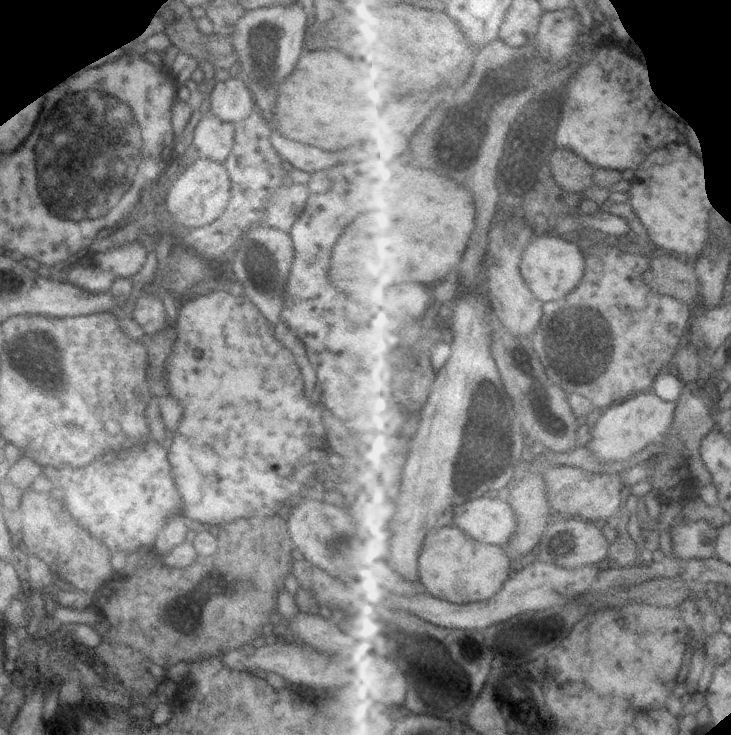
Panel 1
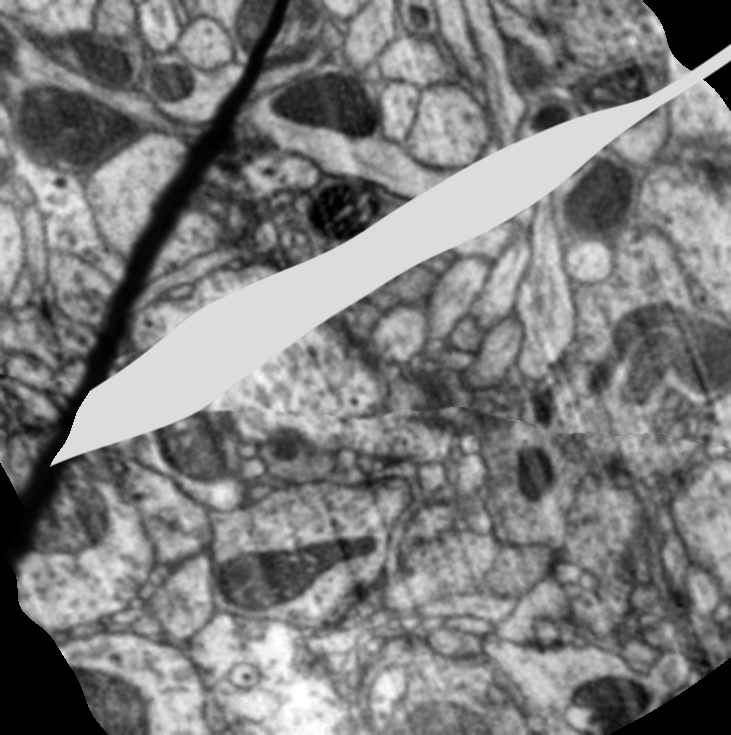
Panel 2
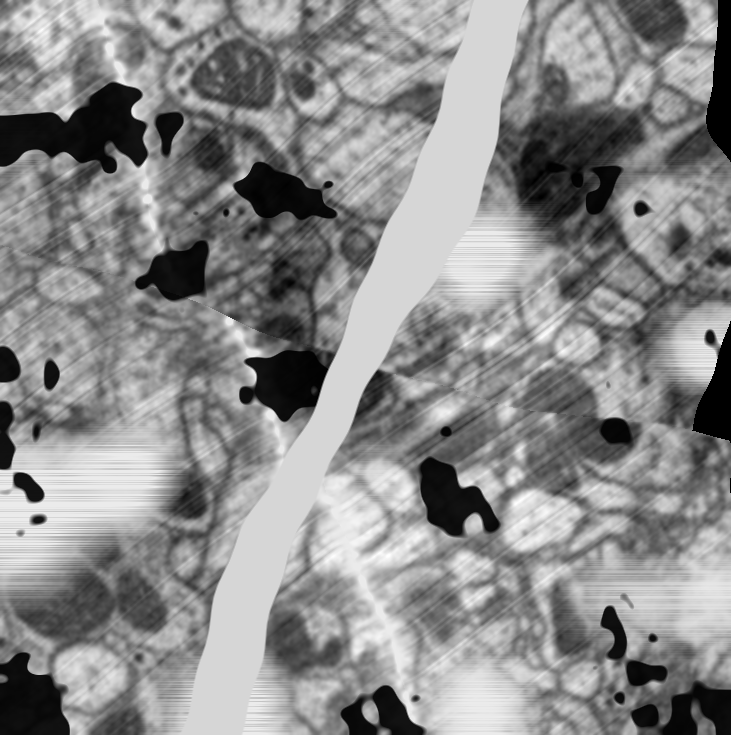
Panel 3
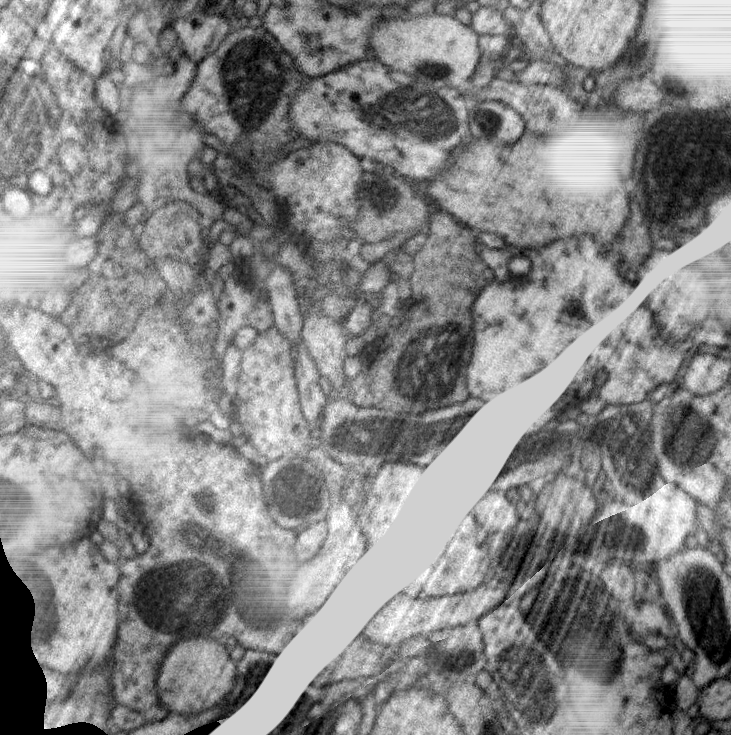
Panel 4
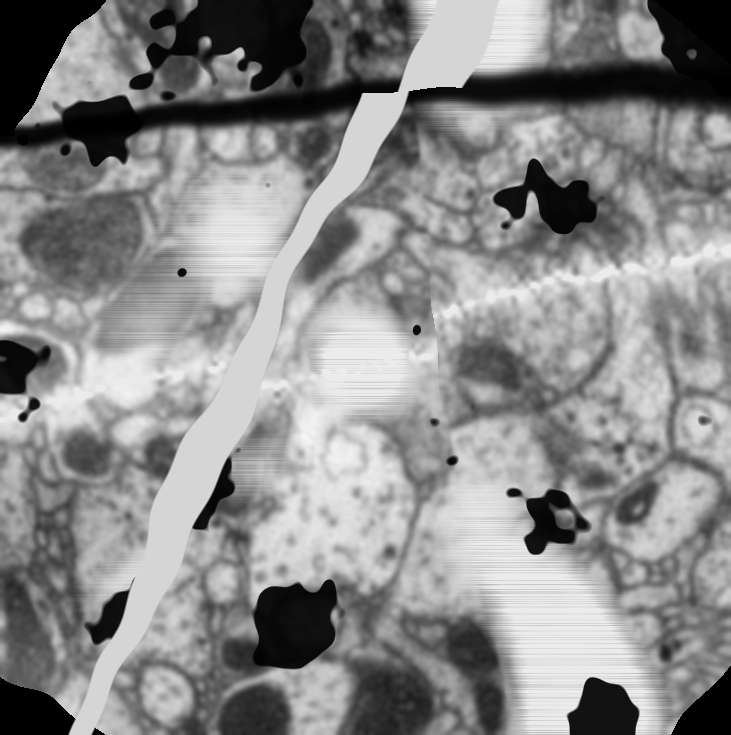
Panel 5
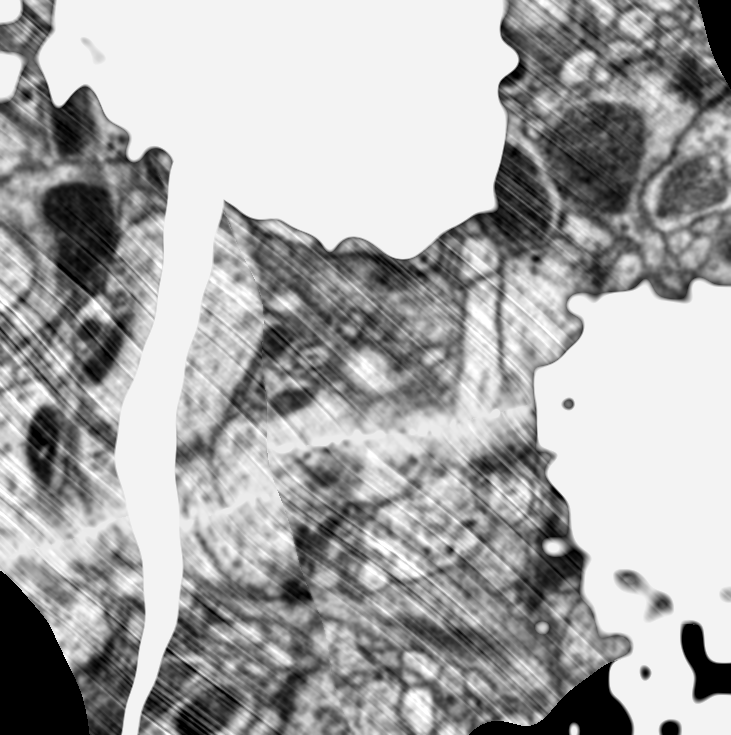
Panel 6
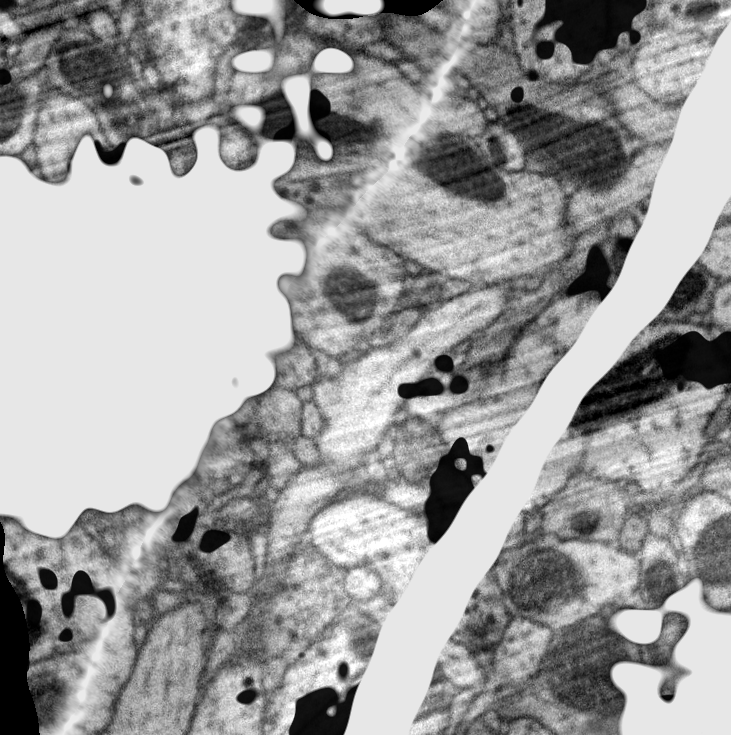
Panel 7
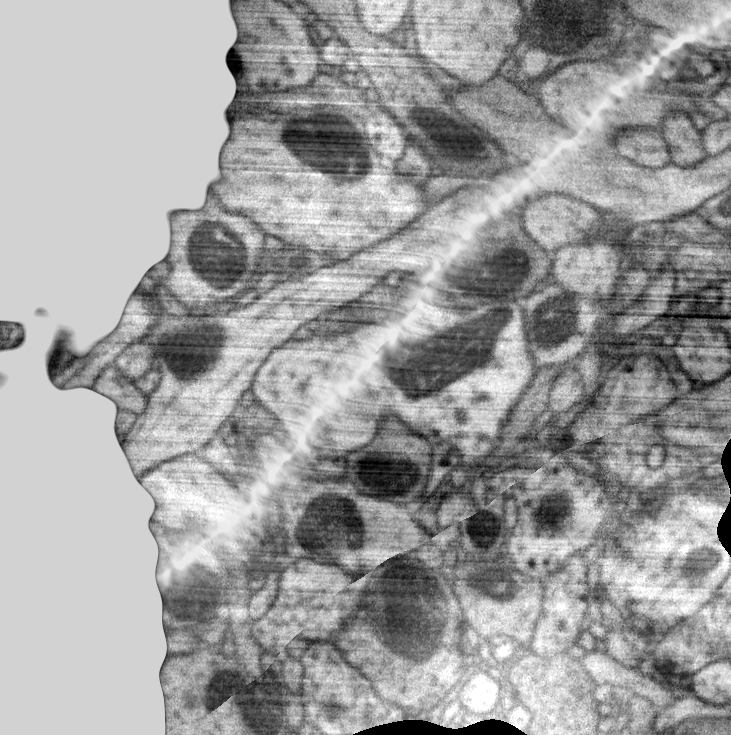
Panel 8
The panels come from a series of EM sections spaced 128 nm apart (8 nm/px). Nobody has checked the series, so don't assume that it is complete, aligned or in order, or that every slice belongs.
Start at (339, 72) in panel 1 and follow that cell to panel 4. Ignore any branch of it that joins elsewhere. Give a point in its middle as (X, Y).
(590, 11)

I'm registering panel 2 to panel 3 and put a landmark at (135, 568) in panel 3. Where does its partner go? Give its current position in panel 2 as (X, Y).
(624, 304)

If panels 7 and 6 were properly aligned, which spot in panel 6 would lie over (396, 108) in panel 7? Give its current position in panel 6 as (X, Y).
(12, 424)

